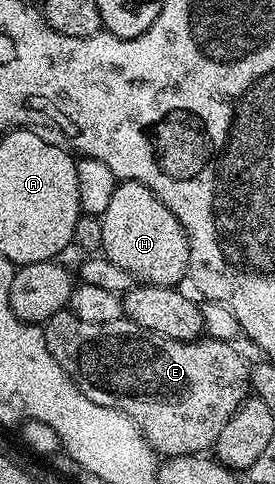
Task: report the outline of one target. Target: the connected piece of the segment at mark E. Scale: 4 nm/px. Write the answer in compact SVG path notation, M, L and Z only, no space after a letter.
M69 308L49 317L44 323L44 332L52 359L64 367L78 390L92 399L92 403L118 409L125 417L131 417L142 430L146 442L166 459L202 455L213 450L220 431L224 431L224 423L232 419L251 392L248 364L226 341L177 341L125 319L112 323L84 323Z

